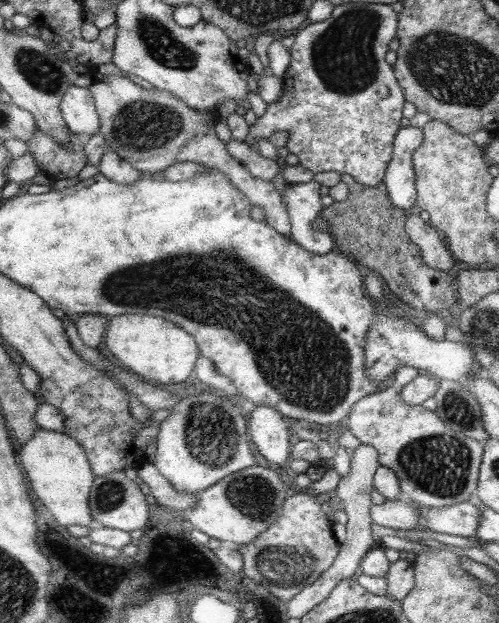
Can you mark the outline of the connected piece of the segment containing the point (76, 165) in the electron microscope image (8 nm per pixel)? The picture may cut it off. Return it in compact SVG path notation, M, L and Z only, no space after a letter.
M37 127L33 137L27 140L26 146L40 170L56 181L75 178L88 165L84 153L87 140L89 140L87 134L69 131L69 142L60 145Z

